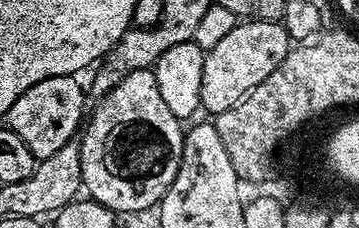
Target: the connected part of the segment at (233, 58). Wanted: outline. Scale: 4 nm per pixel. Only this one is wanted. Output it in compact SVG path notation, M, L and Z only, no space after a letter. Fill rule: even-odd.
M252 17L247 21L237 22L226 38L218 41L214 49L207 51L202 65L202 89L200 90L200 106L212 117L221 115L226 109L238 105L247 95L278 65L282 65L290 50L290 38L283 22L262 21Z

